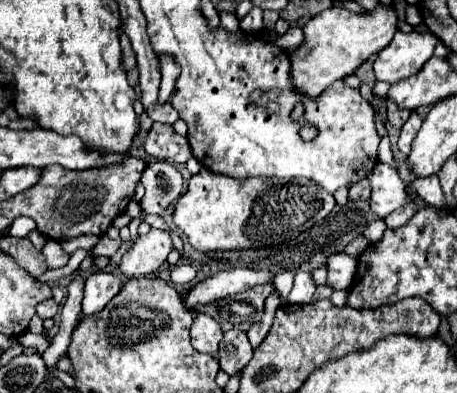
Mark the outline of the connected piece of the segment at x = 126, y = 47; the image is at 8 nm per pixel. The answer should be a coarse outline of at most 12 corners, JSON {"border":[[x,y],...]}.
{"border":[[122,33],[122,59],[124,69],[136,67],[136,55],[130,39]]}

